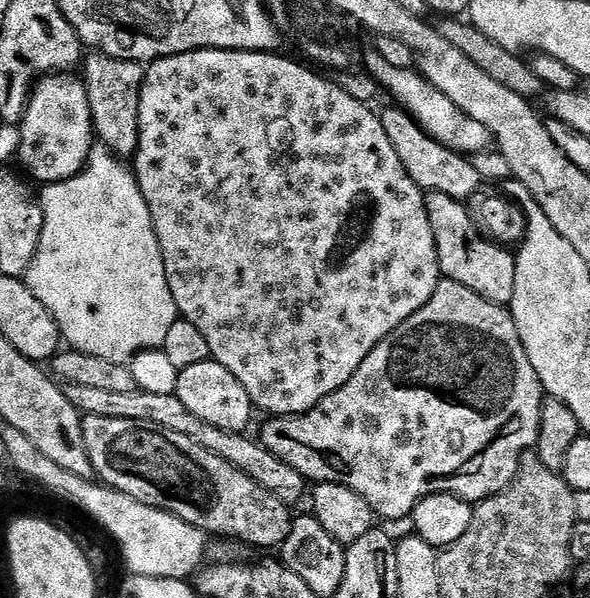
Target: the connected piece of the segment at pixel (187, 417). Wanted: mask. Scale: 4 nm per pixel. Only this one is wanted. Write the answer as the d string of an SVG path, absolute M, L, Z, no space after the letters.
M93 389L89 392L91 398L90 414L109 416L114 419L133 419L139 422L152 423L157 427L167 428L171 432L181 433L191 438L195 444L209 449L214 455L229 461L235 468L241 469L247 476L253 478L262 488L274 494L288 507L293 507L302 497L304 500L307 491L307 481L297 474L291 466L285 465L275 455L269 453L260 442L247 439L248 436L240 432L221 430L201 422L195 414L189 413L185 405L174 394L151 394L142 391L107 391Z

